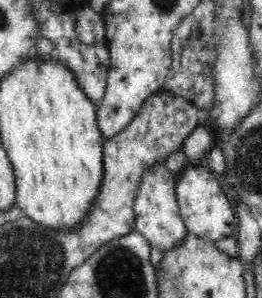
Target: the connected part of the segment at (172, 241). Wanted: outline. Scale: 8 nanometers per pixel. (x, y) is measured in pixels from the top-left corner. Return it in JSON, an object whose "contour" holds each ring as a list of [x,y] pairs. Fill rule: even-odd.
{"contour":[[[165,162],[154,164],[152,168],[144,170],[138,194],[134,200],[134,212],[136,213],[135,229],[146,237],[151,246],[159,248],[163,253],[172,250],[176,244],[182,244],[182,240],[188,234],[188,227],[180,216],[180,210],[176,198],[176,178],[169,173]]]}

